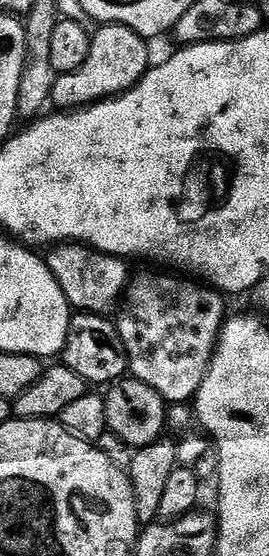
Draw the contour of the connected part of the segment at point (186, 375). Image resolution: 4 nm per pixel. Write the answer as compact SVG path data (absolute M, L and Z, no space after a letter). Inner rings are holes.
M160 272L133 275L119 301L118 311L115 313L117 316L114 316L116 334L128 358L131 379L140 380L146 386L150 386L169 405L184 404L187 400L189 403L195 397L208 372L214 345L220 339L222 321L226 316L225 297L217 289L188 280L179 280L176 276L163 276Z

